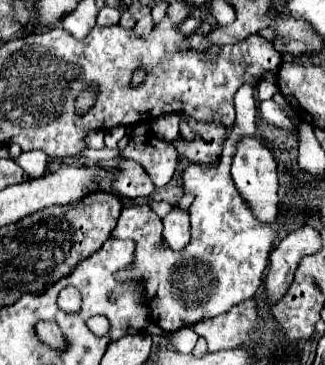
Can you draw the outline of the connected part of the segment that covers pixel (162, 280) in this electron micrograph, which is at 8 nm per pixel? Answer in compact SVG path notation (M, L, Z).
M244 83L236 91L234 109L238 123L224 145L218 165L188 163L182 171L184 193L194 195L194 201L190 205L192 239L186 249L174 253L172 249L162 245L162 219L147 205L126 207L118 219L118 225L112 231L112 237L134 239L138 245L132 267L118 273L118 279L128 281L132 277L138 277L144 281L150 319L164 331L178 331L182 327L190 327L200 319L212 319L226 313L230 307L252 299L262 285L274 241L278 239L284 225L290 223L290 219L296 215L290 205L280 203L276 219L272 223L262 223L254 217L250 207L246 207L242 195L238 195L238 189L234 187L230 175L230 161L236 141L246 135L256 135L254 123L258 109L254 99L254 87L250 87L250 83Z

